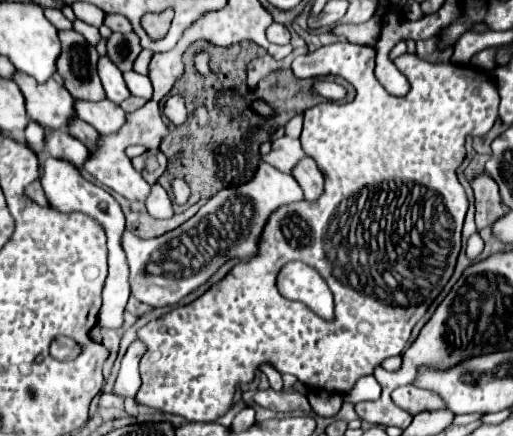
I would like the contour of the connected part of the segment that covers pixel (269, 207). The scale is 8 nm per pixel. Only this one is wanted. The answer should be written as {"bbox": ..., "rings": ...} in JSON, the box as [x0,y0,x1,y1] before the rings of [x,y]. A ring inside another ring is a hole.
{"bbox":[121,163,303,307],"rings":[[[261,163],[253,181],[221,189],[185,225],[155,237],[139,239],[123,233],[121,245],[129,261],[131,295],[151,307],[169,307],[207,283],[229,259],[249,261],[257,255],[259,239],[269,217],[283,205],[303,199],[303,191],[289,173],[281,173],[269,163]]]}

